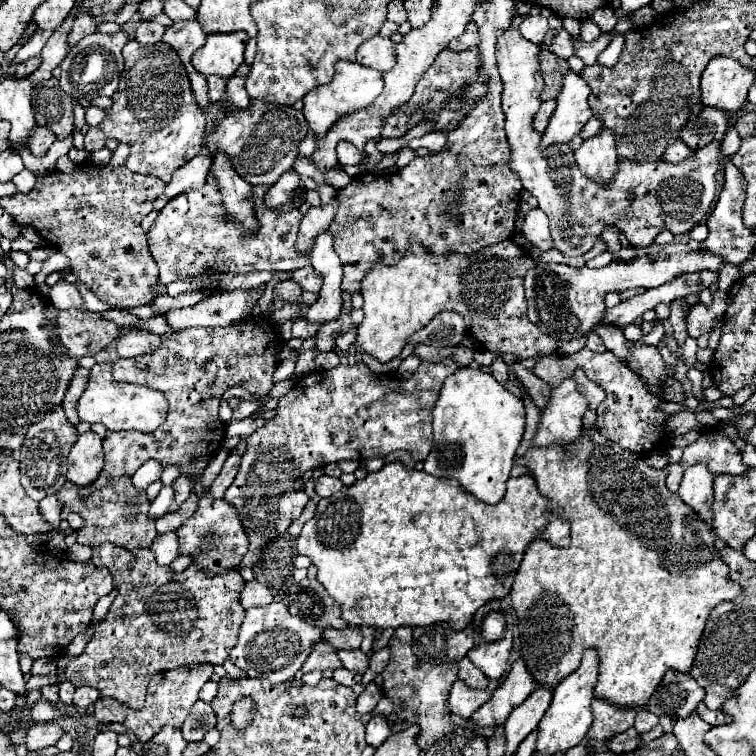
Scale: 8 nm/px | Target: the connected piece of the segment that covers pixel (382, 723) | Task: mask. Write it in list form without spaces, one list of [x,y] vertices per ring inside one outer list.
[[[373,716],[371,722],[367,724],[367,744],[373,746],[373,748],[377,748],[389,736],[391,736],[391,730],[389,730],[389,724],[387,724],[385,716]]]

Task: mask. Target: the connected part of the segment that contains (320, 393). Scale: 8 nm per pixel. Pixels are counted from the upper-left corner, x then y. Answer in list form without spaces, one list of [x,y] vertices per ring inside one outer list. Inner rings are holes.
[[[443,358],[437,364],[421,362],[419,370],[409,380],[399,380],[385,374],[373,374],[365,364],[339,364],[333,370],[319,370],[299,378],[295,388],[279,398],[277,416],[267,420],[263,428],[247,438],[247,452],[243,454],[239,474],[235,476],[231,488],[225,492],[225,500],[235,506],[235,510],[239,512],[239,520],[249,536],[249,550],[239,568],[253,568],[259,562],[265,544],[285,534],[289,524],[301,516],[303,508],[309,502],[305,494],[305,482],[301,480],[307,470],[325,462],[385,458],[395,450],[407,450],[413,454],[415,462],[423,462],[431,450],[433,440],[433,404],[437,402],[441,384],[457,368],[459,366],[453,362],[453,358]]]

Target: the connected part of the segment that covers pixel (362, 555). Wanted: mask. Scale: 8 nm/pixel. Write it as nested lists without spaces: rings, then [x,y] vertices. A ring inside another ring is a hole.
[[[399,460],[387,464],[383,470],[369,474],[365,480],[357,480],[351,488],[341,490],[337,494],[333,494],[331,498],[321,498],[317,504],[317,512],[315,516],[305,522],[301,536],[297,538],[297,548],[299,554],[309,556],[313,560],[313,564],[317,566],[317,580],[325,586],[325,590],[341,604],[343,608],[343,620],[351,626],[375,626],[375,628],[399,628],[399,626],[431,626],[435,622],[449,622],[451,620],[451,628],[453,630],[463,630],[473,614],[487,604],[489,600],[495,598],[505,598],[511,592],[511,584],[513,576],[523,560],[523,554],[527,550],[527,546],[533,540],[547,540],[549,544],[553,544],[555,548],[567,548],[569,546],[569,522],[565,522],[563,518],[549,514],[547,512],[547,498],[543,498],[537,490],[535,478],[533,476],[519,476],[519,478],[509,478],[507,480],[507,494],[499,504],[485,504],[481,500],[477,500],[471,492],[463,490],[459,486],[457,480],[451,478],[435,478],[431,474],[427,474],[425,470],[407,470]]]

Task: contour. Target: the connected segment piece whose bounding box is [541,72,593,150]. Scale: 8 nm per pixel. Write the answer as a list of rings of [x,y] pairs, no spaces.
[[[569,72],[563,78],[563,88],[557,98],[557,108],[549,120],[547,130],[543,132],[541,150],[551,144],[567,144],[575,134],[581,132],[581,128],[593,116],[587,104],[589,94],[591,90],[579,74]]]

